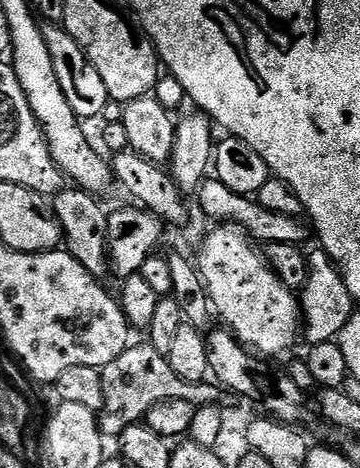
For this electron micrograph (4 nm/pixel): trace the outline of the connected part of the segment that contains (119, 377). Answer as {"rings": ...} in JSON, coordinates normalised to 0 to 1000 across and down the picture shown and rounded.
{"rings":[[[417,733],[367,735],[336,759],[325,759],[325,767],[314,767],[314,776],[303,776],[281,795],[292,827],[292,861],[286,876],[269,889],[275,917],[297,938],[325,938],[342,927],[347,912],[389,906],[406,893],[408,880],[450,857],[506,853],[550,870],[583,865],[600,855],[594,821],[514,818],[492,801],[492,793],[469,784],[461,761],[431,748]]]}

